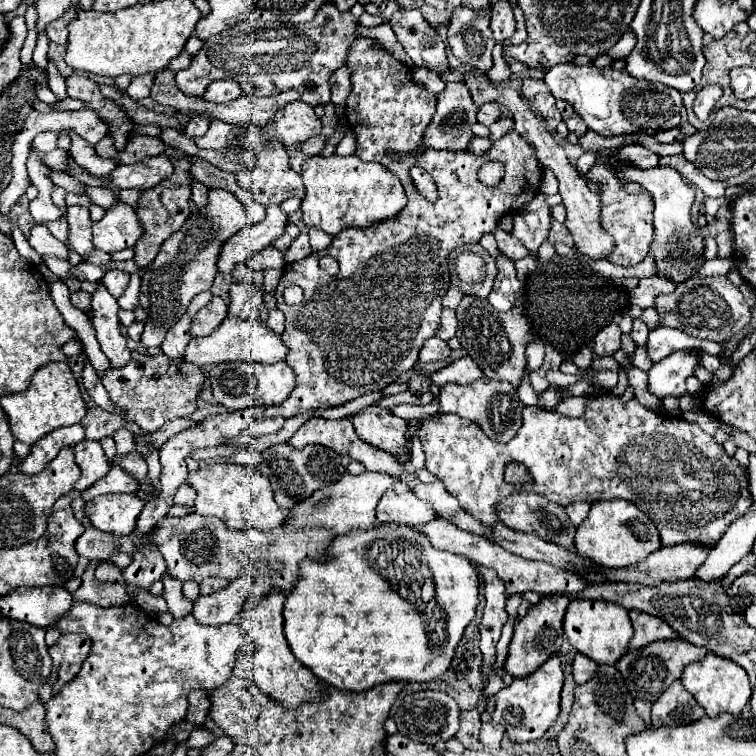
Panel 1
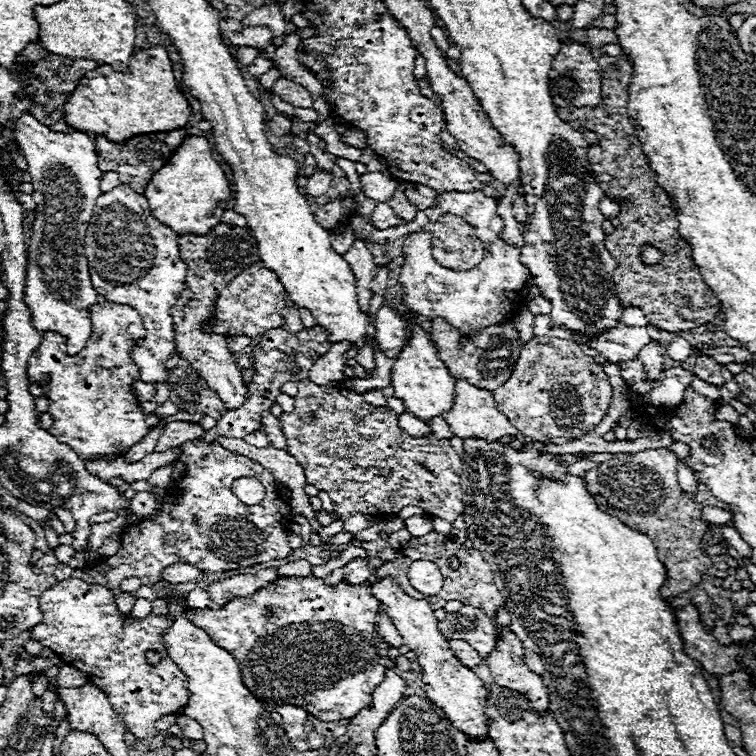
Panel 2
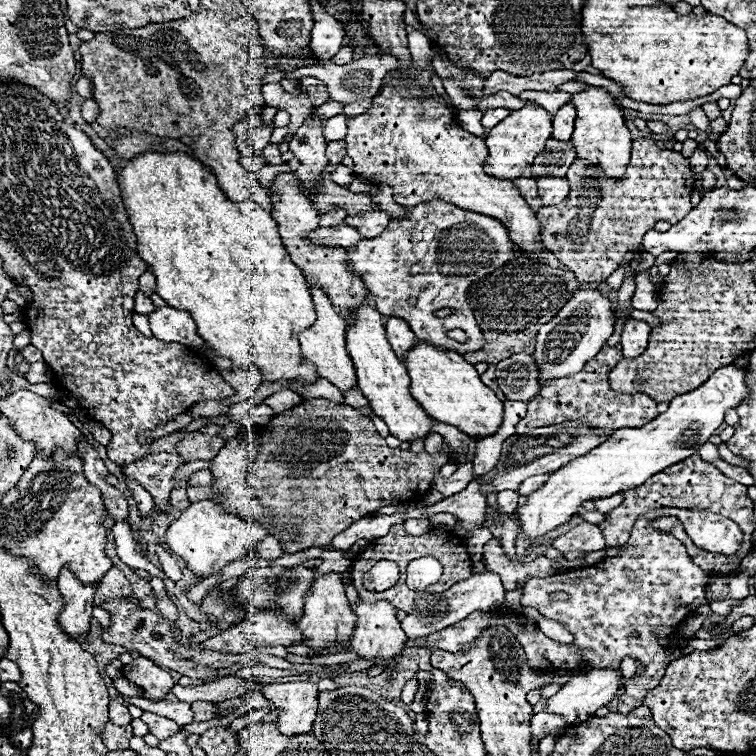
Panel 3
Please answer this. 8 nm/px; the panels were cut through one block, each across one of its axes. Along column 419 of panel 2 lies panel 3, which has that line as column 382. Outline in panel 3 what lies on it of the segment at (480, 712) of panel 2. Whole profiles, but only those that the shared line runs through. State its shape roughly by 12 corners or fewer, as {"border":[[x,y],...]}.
{"border":[[388,600],[352,604],[350,646],[394,664],[406,634]]}

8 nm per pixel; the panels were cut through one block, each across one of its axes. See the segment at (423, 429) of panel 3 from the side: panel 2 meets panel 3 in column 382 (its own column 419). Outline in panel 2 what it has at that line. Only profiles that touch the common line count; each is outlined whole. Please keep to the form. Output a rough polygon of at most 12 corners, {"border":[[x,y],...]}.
{"border":[[420,316],[392,368],[394,396],[430,422],[454,406],[454,378]]}

